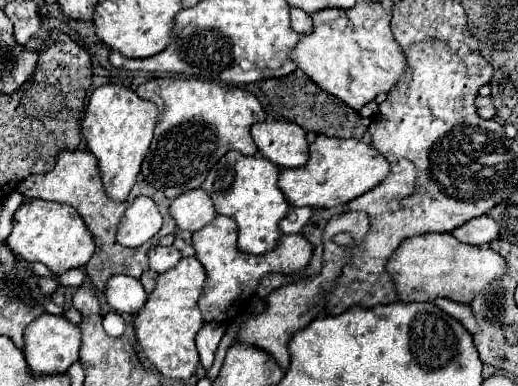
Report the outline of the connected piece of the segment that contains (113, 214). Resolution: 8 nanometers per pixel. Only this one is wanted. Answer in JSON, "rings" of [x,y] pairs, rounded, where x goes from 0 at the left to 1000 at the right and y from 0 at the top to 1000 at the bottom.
{"rings":[[[122,389],[110,399],[110,425],[98,446],[91,451],[64,451],[64,456],[52,456],[33,487],[33,497],[41,497],[48,513],[79,513],[79,518],[98,518],[98,523],[118,523],[118,528],[133,528],[141,534],[153,560],[164,570],[164,585],[172,591],[176,611],[180,611],[180,627],[183,627],[183,658],[176,663],[176,674],[168,679],[164,689],[164,705],[172,715],[172,725],[180,731],[180,741],[187,751],[199,751],[199,736],[222,715],[222,710],[241,710],[241,715],[257,715],[257,720],[268,720],[284,694],[284,653],[288,642],[299,637],[299,622],[288,622],[280,627],[276,637],[268,642],[245,642],[245,637],[234,637],[226,622],[222,622],[222,601],[226,601],[226,580],[237,560],[237,549],[245,544],[245,534],[257,523],[257,513],[264,508],[288,508],[311,560],[315,560],[315,591],[311,596],[338,596],[338,575],[330,570],[322,539],[326,539],[326,518],[315,508],[315,497],[292,487],[284,472],[264,472],[257,487],[253,487],[253,503],[241,523],[218,523],[214,513],[203,508],[203,492],[199,492],[199,477],[195,477],[195,456],[191,456],[191,435],[187,435],[187,409],[168,394],[168,389]]]}

